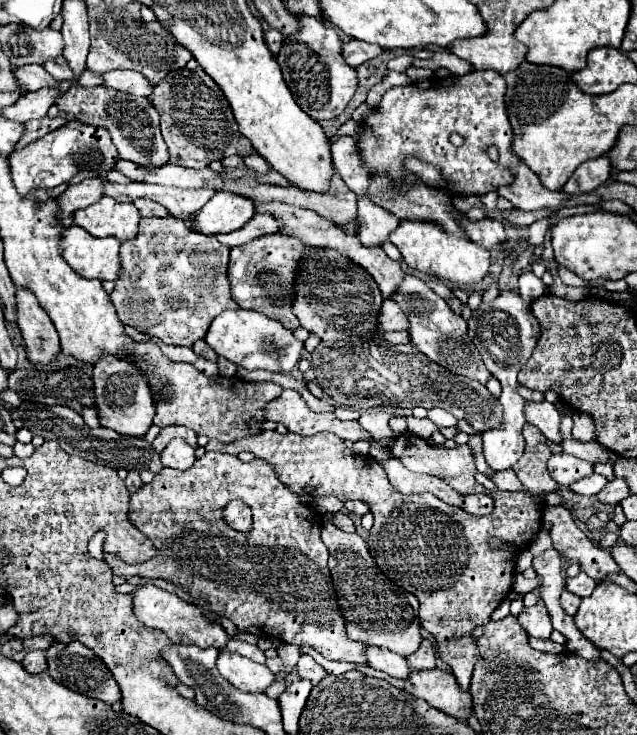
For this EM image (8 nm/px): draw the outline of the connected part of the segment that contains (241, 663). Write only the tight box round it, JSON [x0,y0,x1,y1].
[216,651,274,691]

